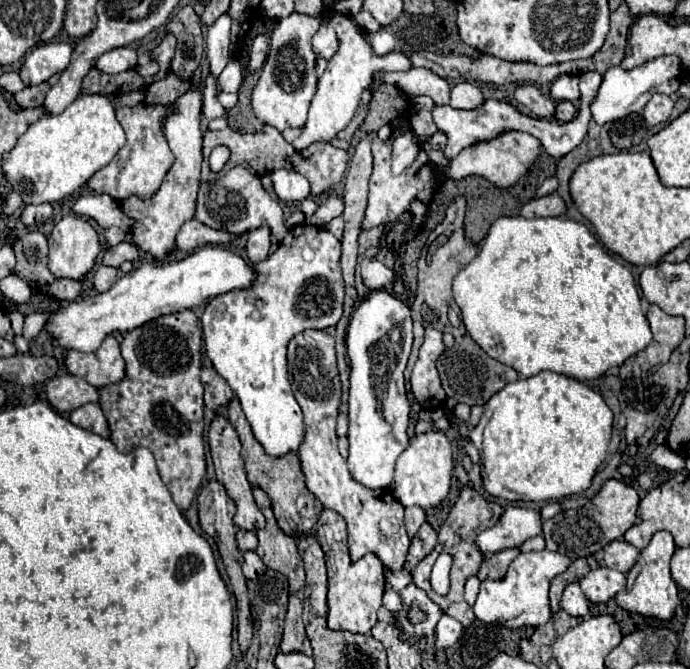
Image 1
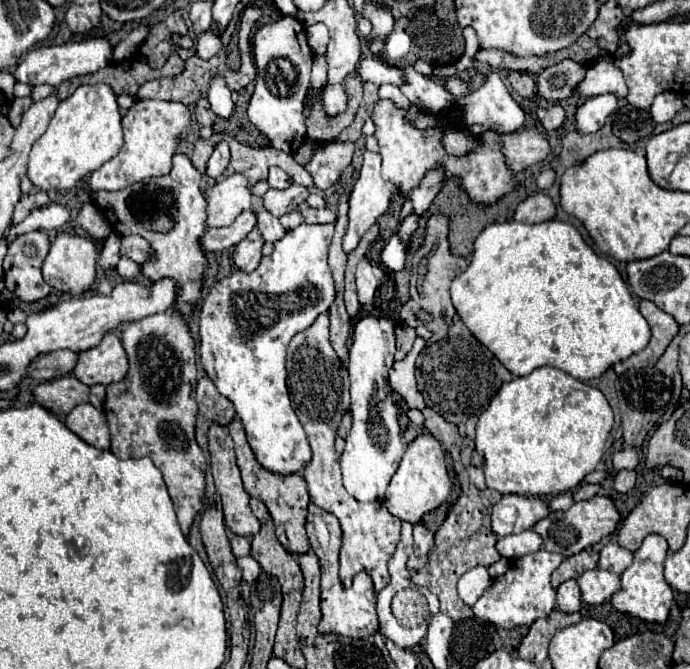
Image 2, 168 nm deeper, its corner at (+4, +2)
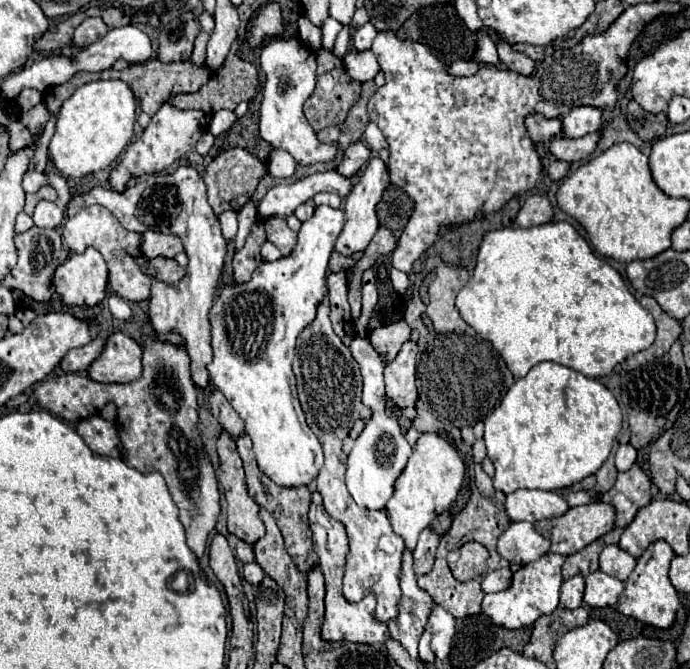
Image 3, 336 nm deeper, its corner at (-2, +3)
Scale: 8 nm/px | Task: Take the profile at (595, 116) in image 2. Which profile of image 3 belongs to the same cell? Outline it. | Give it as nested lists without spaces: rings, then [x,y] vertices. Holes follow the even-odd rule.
[[[574,107],[562,119],[562,131],[568,139],[578,139],[588,133],[594,133],[602,125],[602,111],[596,107]]]

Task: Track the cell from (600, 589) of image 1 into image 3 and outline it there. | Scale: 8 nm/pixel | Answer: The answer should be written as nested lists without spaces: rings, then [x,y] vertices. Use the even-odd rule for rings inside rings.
[[[594,571],[586,577],[584,603],[590,607],[612,607],[624,591],[624,583],[602,571]]]

